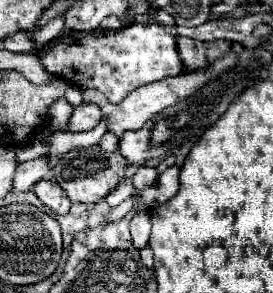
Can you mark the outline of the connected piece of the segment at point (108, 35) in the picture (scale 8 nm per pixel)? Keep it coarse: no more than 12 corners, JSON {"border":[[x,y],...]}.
{"border":[[159,22],[67,32],[45,72],[113,104],[183,70]]}

